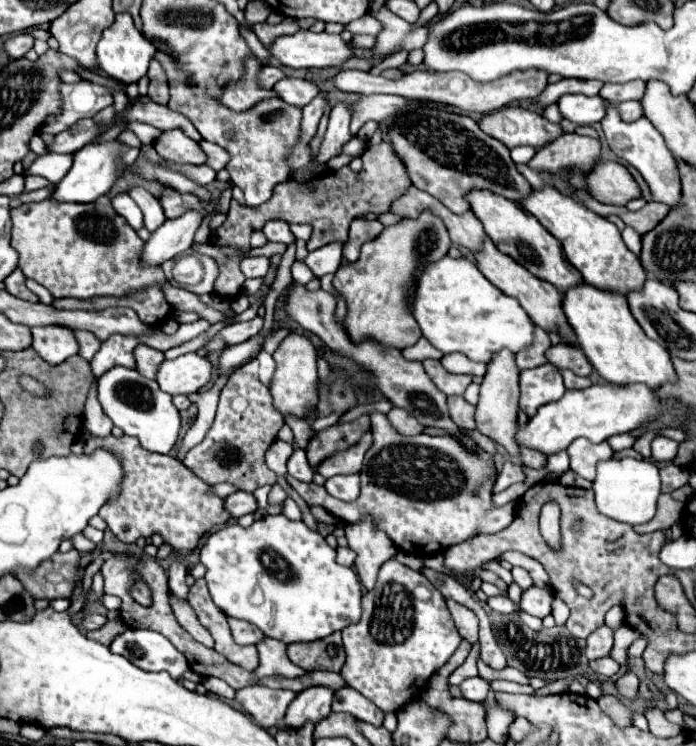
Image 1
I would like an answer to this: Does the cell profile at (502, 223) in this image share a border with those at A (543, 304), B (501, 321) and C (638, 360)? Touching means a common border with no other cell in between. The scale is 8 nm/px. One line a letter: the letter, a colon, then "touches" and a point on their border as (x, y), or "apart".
A: touches (523, 266)
B: apart
C: touches (571, 287)

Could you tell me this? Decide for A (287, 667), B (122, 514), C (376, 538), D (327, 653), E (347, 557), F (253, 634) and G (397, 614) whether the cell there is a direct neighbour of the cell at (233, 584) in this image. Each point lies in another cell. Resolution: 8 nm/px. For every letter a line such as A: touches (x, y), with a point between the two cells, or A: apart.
A: touches (276, 639)
B: touches (217, 528)
C: touches (359, 578)
D: touches (308, 641)
E: touches (339, 562)
F: touches (248, 622)
G: touches (360, 615)

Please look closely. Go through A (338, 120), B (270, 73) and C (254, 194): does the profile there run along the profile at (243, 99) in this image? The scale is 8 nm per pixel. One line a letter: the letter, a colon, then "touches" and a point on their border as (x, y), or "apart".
A: apart
B: touches (259, 79)
C: touches (249, 108)

